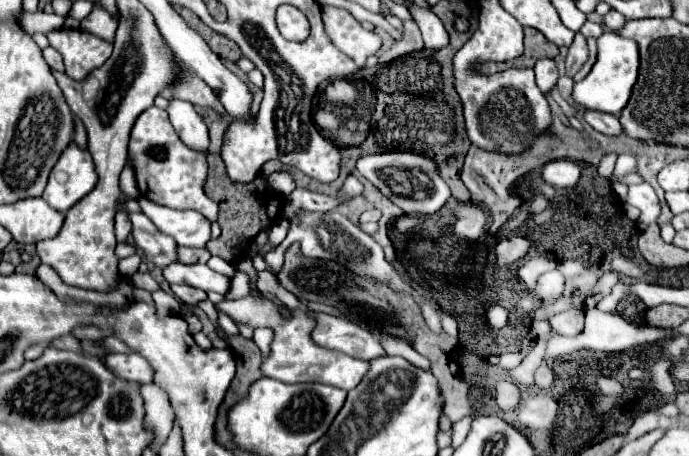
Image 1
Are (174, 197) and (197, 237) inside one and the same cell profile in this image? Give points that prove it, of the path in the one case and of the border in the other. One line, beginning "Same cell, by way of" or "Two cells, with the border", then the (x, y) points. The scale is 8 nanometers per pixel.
Two cells, with the border (141, 197), (148, 198), (148, 200), (160, 204), (160, 206), (167, 206), (176, 210), (197, 210), (211, 223)

